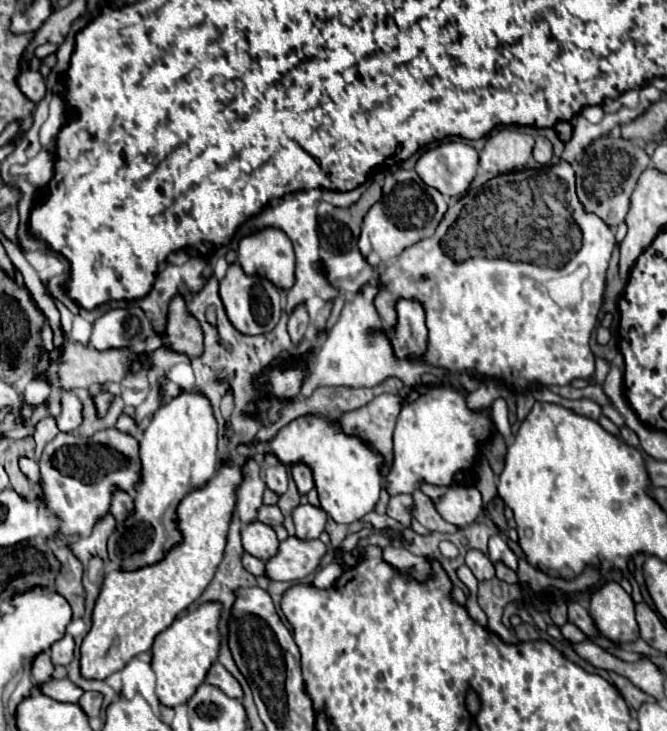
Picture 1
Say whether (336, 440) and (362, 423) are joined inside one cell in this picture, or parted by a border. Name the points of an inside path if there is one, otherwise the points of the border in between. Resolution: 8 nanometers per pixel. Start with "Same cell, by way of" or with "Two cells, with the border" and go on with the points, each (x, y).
Two cells, with the border (334, 417), (340, 424), (341, 430), (347, 436), (356, 436), (362, 440), (362, 443), (366, 444), (366, 447), (382, 456), (380, 473), (384, 481)

